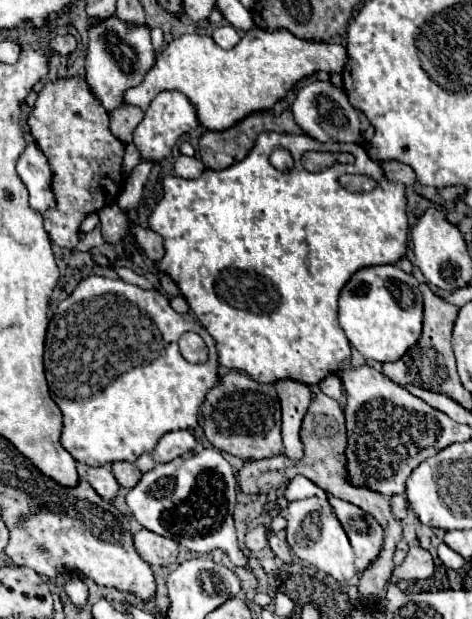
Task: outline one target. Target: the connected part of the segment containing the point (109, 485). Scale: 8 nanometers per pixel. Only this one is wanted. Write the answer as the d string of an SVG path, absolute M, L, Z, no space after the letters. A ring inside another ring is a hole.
M96 466L86 470L86 480L92 484L92 488L104 498L112 500L118 494L118 482L110 470L110 466Z

